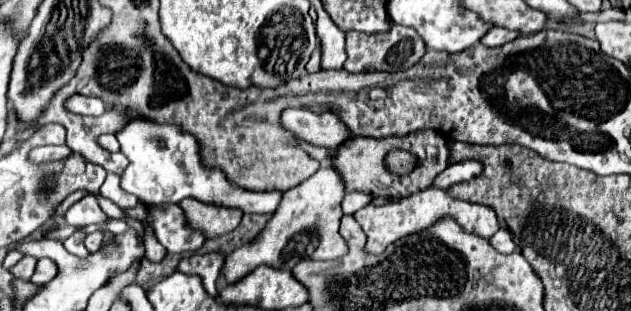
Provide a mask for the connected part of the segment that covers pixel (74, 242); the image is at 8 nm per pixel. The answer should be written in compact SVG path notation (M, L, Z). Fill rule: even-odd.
M75 232L73 236L69 236L67 238L67 242L65 242L65 248L71 252L71 254L77 254L77 256L87 256L89 252L85 250L85 248L81 248L83 246L83 240L85 240L85 232Z

